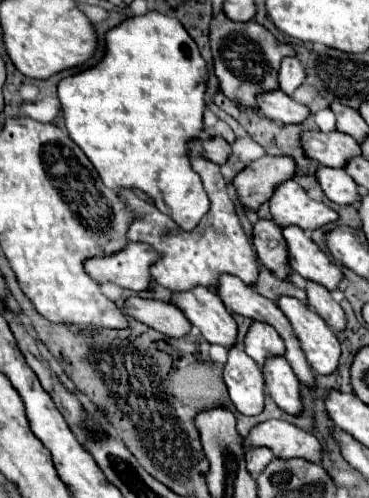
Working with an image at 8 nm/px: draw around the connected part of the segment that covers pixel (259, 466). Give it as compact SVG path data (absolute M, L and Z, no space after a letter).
M256 449L256 451L246 451L246 469L252 477L258 477L264 469L266 463L270 463L274 459L274 455L270 451L264 449Z

